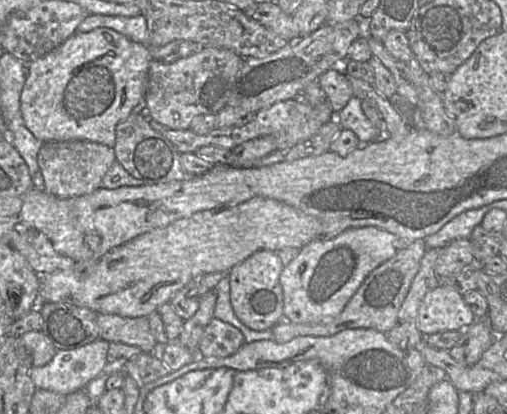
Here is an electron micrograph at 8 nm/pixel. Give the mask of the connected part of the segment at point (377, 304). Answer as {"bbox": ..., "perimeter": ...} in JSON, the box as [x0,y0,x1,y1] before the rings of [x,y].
{"bbox":[271,239,427,344],"perimeter":[[[418,239],[375,268],[349,300],[343,311],[333,319],[319,323],[292,323],[282,320],[271,328],[273,340],[284,344],[298,336],[333,336],[348,329],[370,328],[387,334],[396,324],[399,310],[427,251],[425,240]]]}

